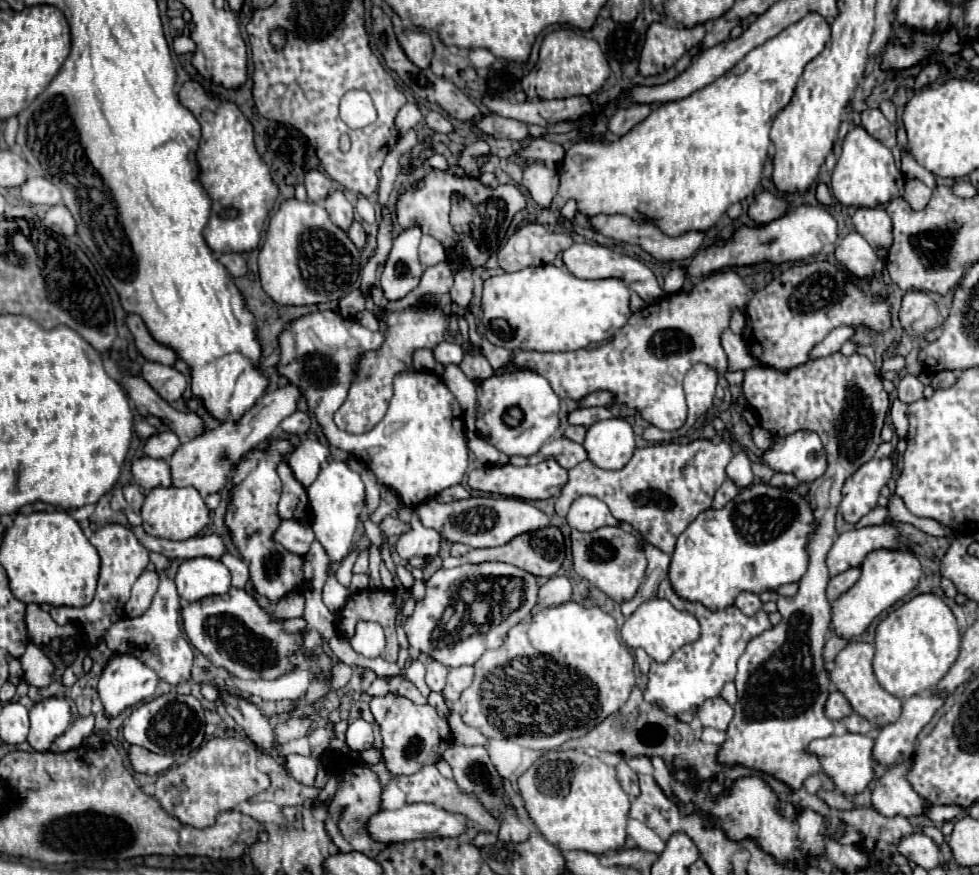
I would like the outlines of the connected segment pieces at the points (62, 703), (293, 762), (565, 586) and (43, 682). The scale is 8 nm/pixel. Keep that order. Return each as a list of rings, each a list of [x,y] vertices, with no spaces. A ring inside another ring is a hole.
[[[49,697],[35,703],[29,711],[31,733],[27,743],[35,751],[47,751],[55,737],[59,737],[71,723],[71,707],[65,697]]]
[[[287,755],[285,757],[285,769],[287,773],[301,781],[303,785],[313,785],[315,775],[317,775],[317,759],[313,757],[303,757],[303,755]]]
[[[555,575],[539,589],[541,605],[561,605],[571,599],[571,581],[567,577]]]
[[[35,643],[27,645],[27,651],[21,655],[21,665],[23,665],[23,679],[33,685],[33,687],[49,687],[53,683],[53,675],[55,675],[55,665],[53,661],[43,653],[43,649]]]

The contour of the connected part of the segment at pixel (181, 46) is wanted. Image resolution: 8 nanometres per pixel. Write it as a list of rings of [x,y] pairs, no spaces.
[[[181,35],[173,41],[173,49],[175,49],[175,53],[193,53],[197,47],[189,35]]]

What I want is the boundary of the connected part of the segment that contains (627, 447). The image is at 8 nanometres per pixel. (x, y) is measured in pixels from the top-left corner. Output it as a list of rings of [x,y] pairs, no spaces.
[[[613,417],[587,429],[583,443],[589,459],[601,469],[621,469],[635,451],[633,425],[627,419]]]

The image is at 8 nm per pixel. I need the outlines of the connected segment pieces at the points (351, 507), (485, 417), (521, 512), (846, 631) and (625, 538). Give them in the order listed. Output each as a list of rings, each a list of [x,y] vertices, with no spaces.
[[[329,461],[321,467],[315,483],[307,487],[307,497],[311,505],[311,527],[317,541],[323,545],[329,563],[343,561],[343,557],[351,551],[357,533],[357,521],[365,507],[365,485],[359,473],[351,471],[345,461]]]
[[[517,371],[493,375],[477,385],[477,431],[479,435],[497,447],[505,455],[521,455],[529,457],[539,451],[539,447],[555,435],[559,429],[559,397],[553,393],[549,381],[533,371]]]
[[[471,497],[445,505],[429,499],[417,505],[417,515],[421,517],[425,527],[437,529],[441,537],[453,543],[465,543],[469,547],[501,547],[521,533],[549,527],[549,517],[541,509],[515,497]]]
[[[873,551],[867,555],[865,563],[861,565],[861,577],[859,581],[839,599],[835,599],[833,605],[833,619],[831,629],[841,639],[853,639],[867,631],[871,621],[889,609],[895,601],[903,599],[919,581],[921,577],[921,565],[909,551]]]
[[[601,527],[593,533],[581,533],[573,529],[571,551],[573,551],[575,573],[579,577],[589,579],[597,589],[607,593],[613,601],[623,603],[637,593],[647,561],[645,553],[637,547],[637,539],[631,533],[625,533],[621,527]]]

